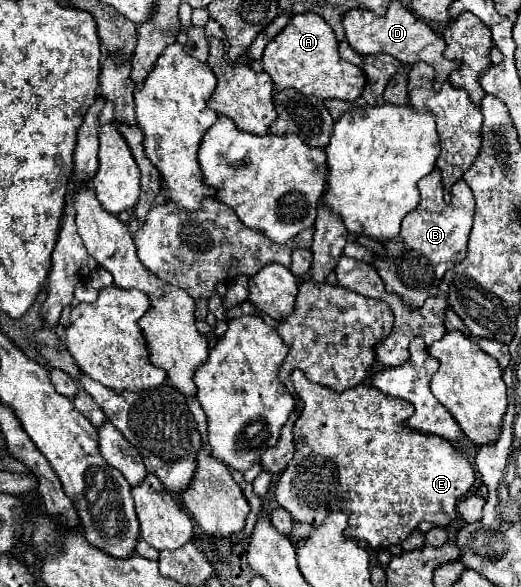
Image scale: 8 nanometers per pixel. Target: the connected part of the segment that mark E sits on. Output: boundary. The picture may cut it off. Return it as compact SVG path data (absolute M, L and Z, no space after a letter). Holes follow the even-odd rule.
M293 371L291 375L293 379L293 385L301 397L301 401L305 403L305 409L301 413L301 417L297 419L295 423L295 441L297 441L297 451L295 451L295 457L289 461L287 469L281 473L279 481L277 481L277 487L275 487L275 499L279 503L279 507L283 507L285 511L289 511L293 515L295 521L301 521L301 523L309 523L309 525L321 525L323 519L327 517L327 513L331 511L345 511L349 515L349 525L347 525L347 531L345 535L351 537L351 539L359 539L359 541L367 541L369 547L373 549L387 549L391 545L401 545L409 535L411 531L421 523L421 521L429 521L437 527L447 527L451 521L457 519L457 501L463 499L467 495L467 491L471 489L473 481L475 481L475 471L471 469L467 457L457 449L453 447L447 439L443 437L435 437L435 435L427 435L427 433L419 433L419 431L413 431L409 427L405 427L405 421L411 417L413 413L413 407L411 403L407 403L405 399L395 399L395 397L387 397L383 395L379 389L375 387L369 387L369 385L357 385L353 389L347 389L343 393L337 393L329 387L319 387L317 383L311 383L301 371ZM381 399L395 399L395 403L391 405L381 405Z

